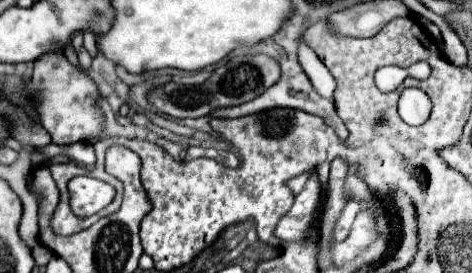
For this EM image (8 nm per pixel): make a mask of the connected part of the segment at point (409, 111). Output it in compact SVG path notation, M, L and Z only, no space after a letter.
M406 89L400 95L398 109L408 125L422 125L430 115L430 99L420 89Z

